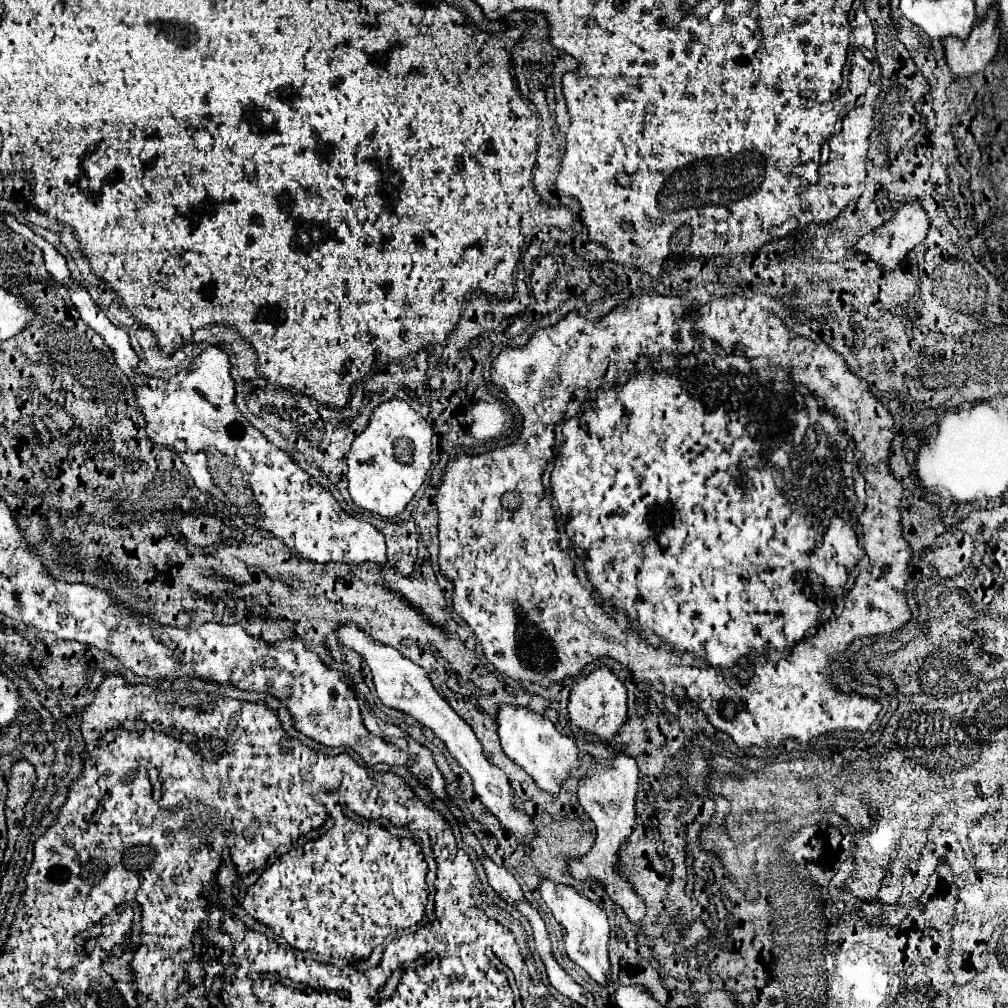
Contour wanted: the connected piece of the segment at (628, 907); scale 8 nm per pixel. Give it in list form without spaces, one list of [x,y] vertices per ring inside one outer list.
[[[618,754],[614,760],[596,764],[588,770],[588,774],[580,780],[578,800],[586,810],[586,814],[596,824],[598,838],[594,848],[584,858],[570,862],[570,872],[578,880],[590,880],[590,878],[602,880],[610,898],[624,908],[626,916],[632,922],[638,922],[640,918],[646,916],[644,898],[620,874],[618,868],[620,868],[620,848],[628,844],[628,838],[636,828],[636,788],[638,788],[638,766],[626,754]]]

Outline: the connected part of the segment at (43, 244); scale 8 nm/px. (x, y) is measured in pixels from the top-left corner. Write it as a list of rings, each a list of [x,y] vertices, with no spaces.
[[[34,236],[32,242],[44,252],[46,270],[52,274],[52,278],[54,278],[58,284],[62,284],[62,286],[72,288],[74,282],[72,282],[72,278],[70,278],[70,270],[68,270],[68,266],[66,266],[64,256],[58,254],[58,250],[56,250],[52,244],[48,244],[44,238],[40,238],[40,236]]]

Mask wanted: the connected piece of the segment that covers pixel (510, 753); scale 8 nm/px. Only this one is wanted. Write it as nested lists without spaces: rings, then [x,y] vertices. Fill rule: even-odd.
[[[502,704],[496,720],[498,720],[498,736],[502,750],[510,760],[514,760],[520,768],[524,768],[542,790],[550,794],[558,794],[570,772],[574,768],[580,768],[576,742],[560,734],[556,726],[550,720],[546,720],[542,714],[534,714],[526,708]]]

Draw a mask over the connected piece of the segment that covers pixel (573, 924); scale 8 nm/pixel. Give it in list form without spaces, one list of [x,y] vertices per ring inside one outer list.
[[[540,878],[540,896],[546,906],[552,910],[554,918],[564,926],[564,948],[570,960],[582,966],[592,980],[598,984],[608,984],[610,976],[610,962],[608,962],[608,938],[610,938],[610,924],[606,912],[592,902],[588,896],[580,894],[572,886],[558,884],[548,878]]]

